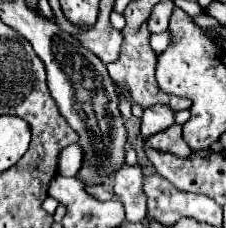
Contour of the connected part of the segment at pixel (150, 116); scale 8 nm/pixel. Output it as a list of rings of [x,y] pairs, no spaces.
[[[167,105],[147,107],[147,109],[143,109],[143,117],[141,117],[141,135],[143,135],[143,139],[147,139],[149,135],[165,131],[173,123],[175,123],[175,113],[171,107],[167,107]]]

